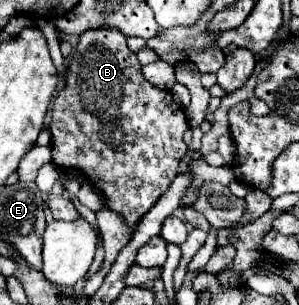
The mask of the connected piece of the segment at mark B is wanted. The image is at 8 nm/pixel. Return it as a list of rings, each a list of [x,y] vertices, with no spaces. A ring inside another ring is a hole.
[[[87,29],[87,33],[79,37],[77,49],[71,53],[67,71],[67,85],[53,103],[53,163],[61,169],[81,169],[89,183],[109,199],[105,201],[107,207],[119,213],[129,225],[135,225],[167,191],[171,177],[177,175],[179,161],[187,153],[187,145],[183,143],[183,133],[189,129],[185,111],[177,107],[169,91],[151,85],[141,75],[137,55],[127,47],[123,33],[117,33],[117,29]]]

